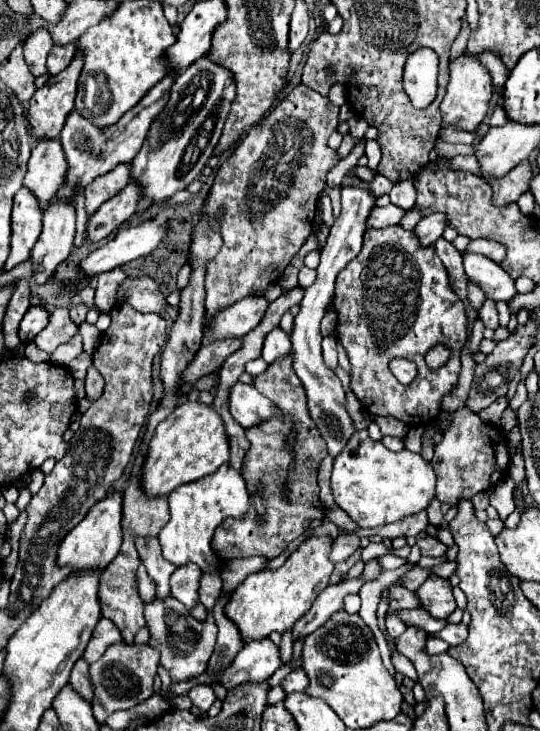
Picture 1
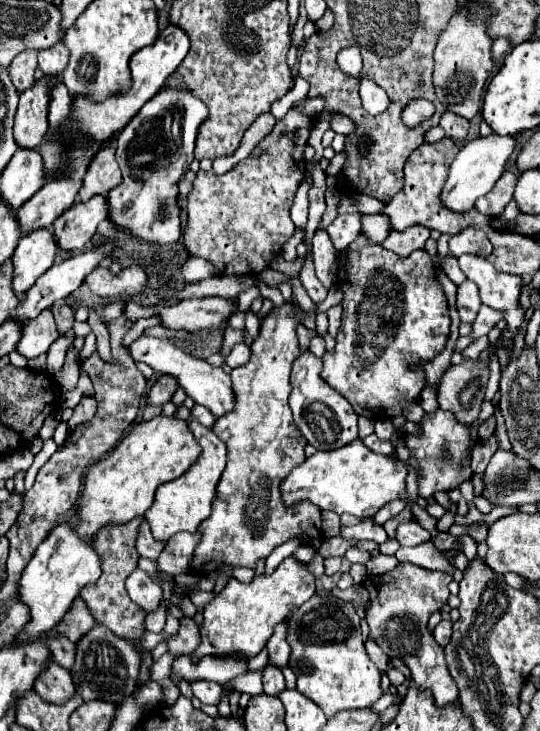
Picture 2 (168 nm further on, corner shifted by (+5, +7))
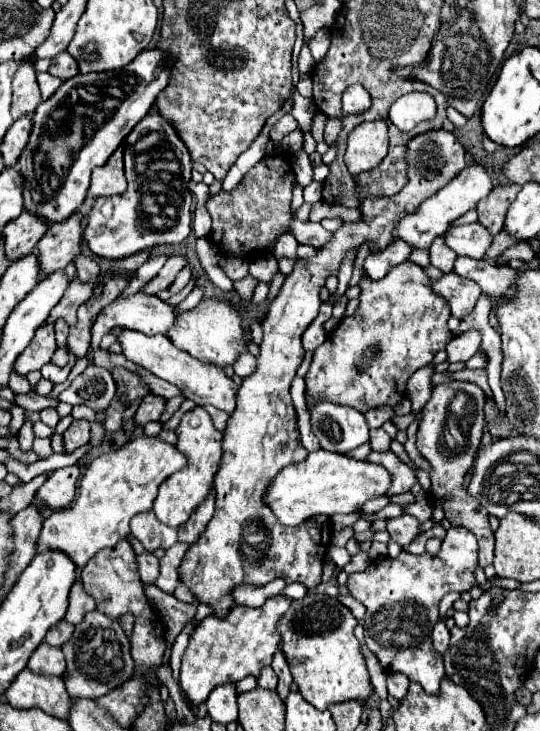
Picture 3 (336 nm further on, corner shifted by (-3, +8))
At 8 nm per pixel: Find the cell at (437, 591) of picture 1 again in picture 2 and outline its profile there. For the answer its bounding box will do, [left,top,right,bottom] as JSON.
[363,563,459,707]

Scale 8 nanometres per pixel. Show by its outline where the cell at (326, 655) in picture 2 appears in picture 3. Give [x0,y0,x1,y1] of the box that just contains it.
[277,592,373,710]

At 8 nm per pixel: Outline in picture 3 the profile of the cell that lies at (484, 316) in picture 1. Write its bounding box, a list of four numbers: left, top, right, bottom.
[431,272,481,320]

